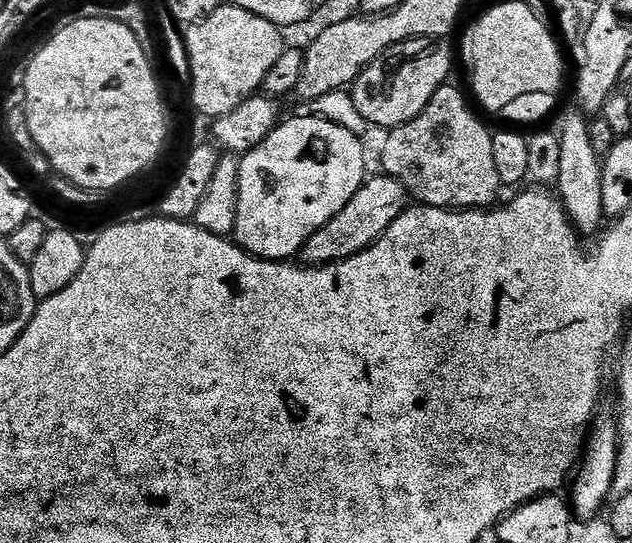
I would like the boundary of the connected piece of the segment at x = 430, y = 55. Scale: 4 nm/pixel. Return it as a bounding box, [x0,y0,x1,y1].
[352,37,456,131]

